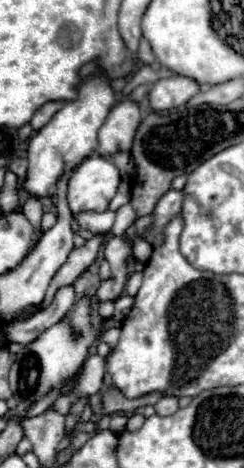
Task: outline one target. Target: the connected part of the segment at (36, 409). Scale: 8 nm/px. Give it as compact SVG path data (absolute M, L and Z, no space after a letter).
M52 390L43 399L33 403L28 410L28 417L35 417L42 414L62 394L62 391Z

